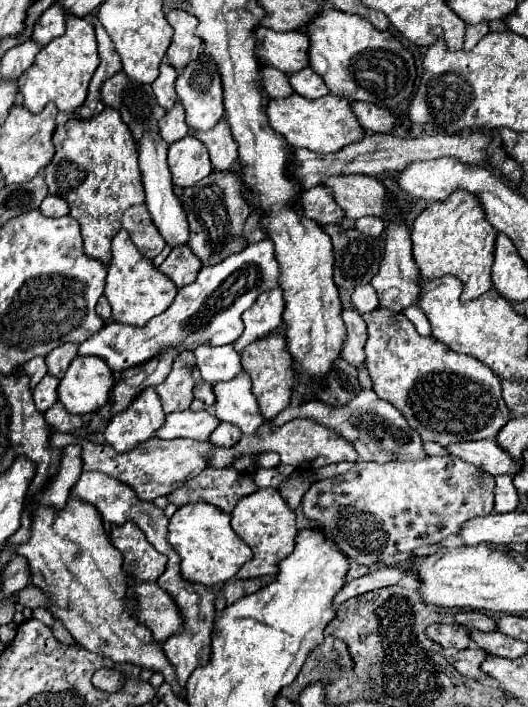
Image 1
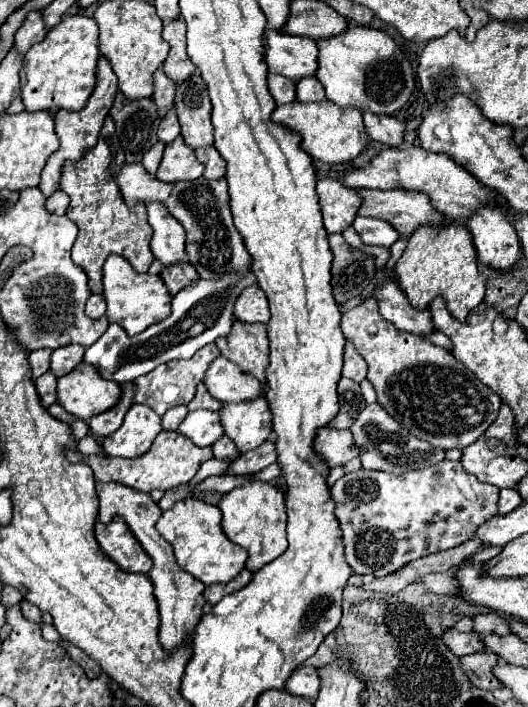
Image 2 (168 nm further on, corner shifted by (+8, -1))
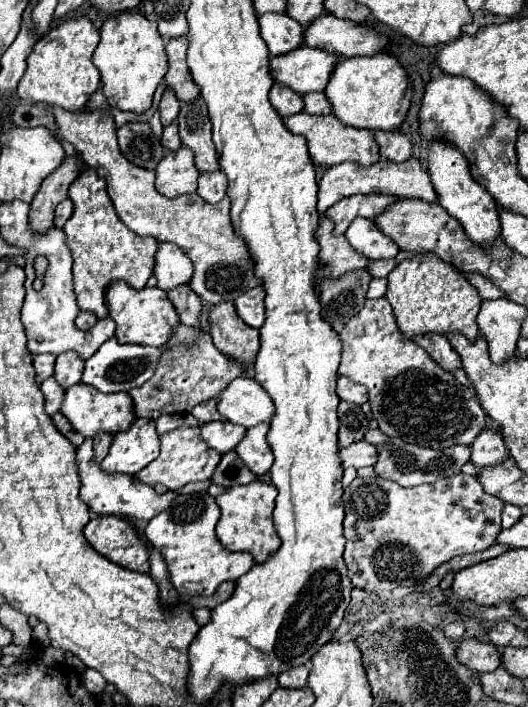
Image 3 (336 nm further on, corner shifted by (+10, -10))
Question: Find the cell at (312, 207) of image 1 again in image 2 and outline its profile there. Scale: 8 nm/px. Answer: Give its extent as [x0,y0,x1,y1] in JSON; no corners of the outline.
[317,179,361,233]

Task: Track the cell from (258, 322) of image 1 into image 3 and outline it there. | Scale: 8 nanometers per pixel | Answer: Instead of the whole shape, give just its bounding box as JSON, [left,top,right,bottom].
[235,286,265,328]

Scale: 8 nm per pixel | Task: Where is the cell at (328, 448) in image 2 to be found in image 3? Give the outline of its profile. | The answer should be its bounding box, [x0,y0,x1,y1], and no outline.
[339,440,377,468]

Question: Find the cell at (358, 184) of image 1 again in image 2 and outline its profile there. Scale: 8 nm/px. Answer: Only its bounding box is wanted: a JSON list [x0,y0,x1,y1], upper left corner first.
[357,189,445,235]

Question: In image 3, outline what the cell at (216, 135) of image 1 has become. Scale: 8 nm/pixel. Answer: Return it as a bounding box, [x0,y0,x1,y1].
[197,172,227,204]

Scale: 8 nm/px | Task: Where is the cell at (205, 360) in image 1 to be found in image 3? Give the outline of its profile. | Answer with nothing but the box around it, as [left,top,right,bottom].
[219,376,275,428]

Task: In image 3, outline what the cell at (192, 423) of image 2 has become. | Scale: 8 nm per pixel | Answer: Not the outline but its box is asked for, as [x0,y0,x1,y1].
[201,422,247,454]

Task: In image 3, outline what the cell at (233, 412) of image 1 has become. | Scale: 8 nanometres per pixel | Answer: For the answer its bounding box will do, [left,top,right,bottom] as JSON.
[235,424,273,476]

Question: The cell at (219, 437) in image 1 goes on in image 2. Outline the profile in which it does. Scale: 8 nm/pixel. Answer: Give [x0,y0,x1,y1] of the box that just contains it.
[211,435,239,459]

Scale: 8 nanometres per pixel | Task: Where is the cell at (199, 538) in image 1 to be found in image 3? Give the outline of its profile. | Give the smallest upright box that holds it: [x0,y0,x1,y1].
[145,492,253,598]

